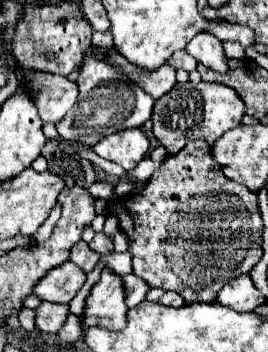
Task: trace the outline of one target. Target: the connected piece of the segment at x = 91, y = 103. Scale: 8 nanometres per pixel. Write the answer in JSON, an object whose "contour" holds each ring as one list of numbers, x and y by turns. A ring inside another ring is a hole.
{"contour":[[87,59,83,63,77,85,79,85,77,105,73,105,73,109,55,125,61,139,93,147,111,133,141,127,151,117,151,109,155,103,151,95,147,95,131,79,119,75,111,65,103,61]]}

